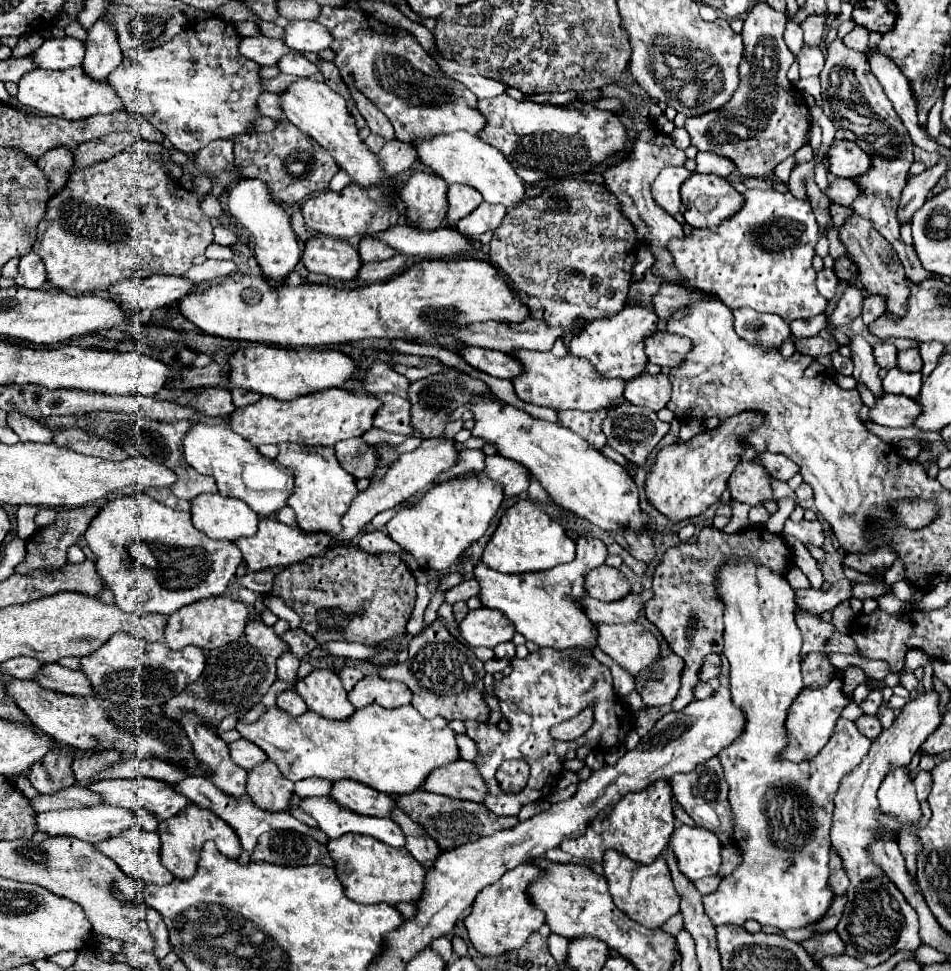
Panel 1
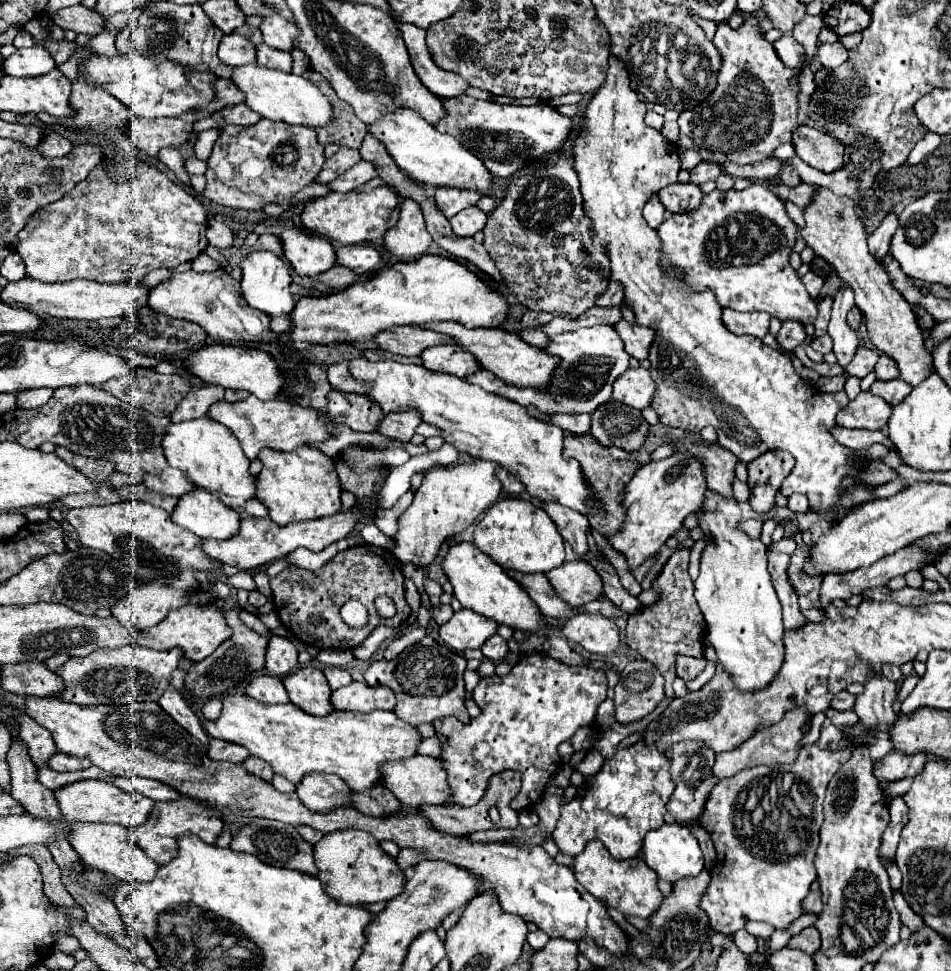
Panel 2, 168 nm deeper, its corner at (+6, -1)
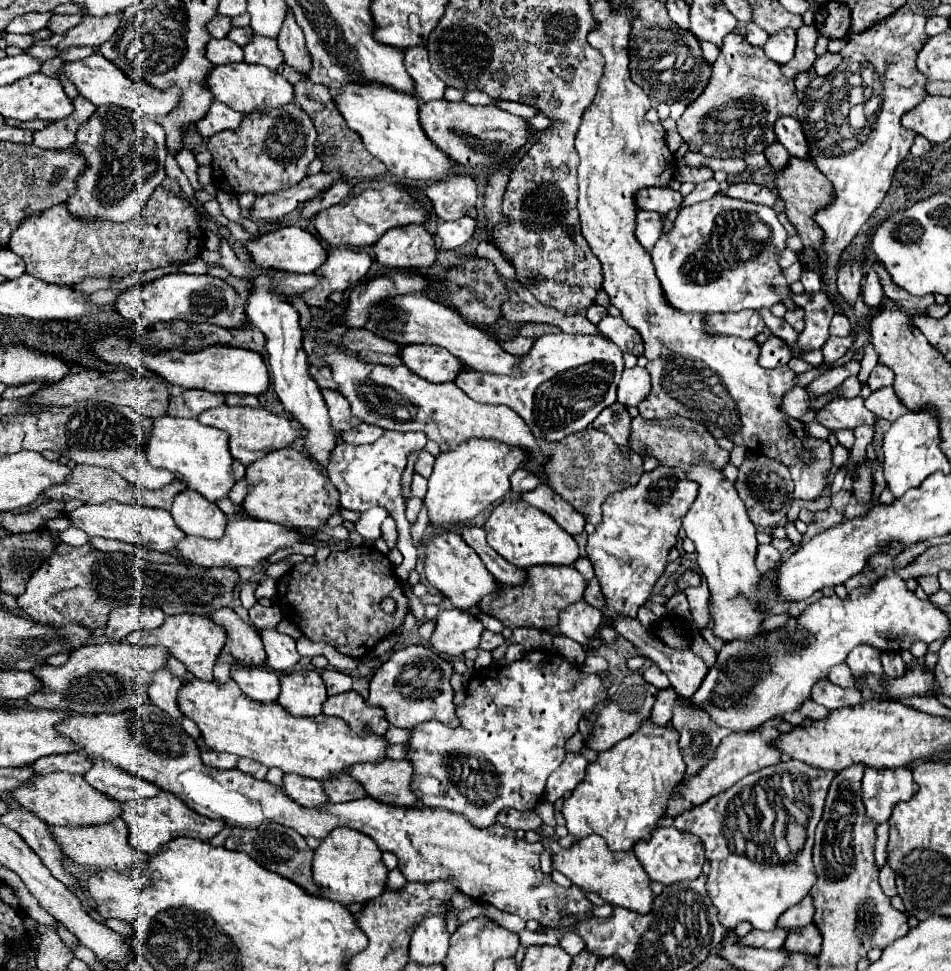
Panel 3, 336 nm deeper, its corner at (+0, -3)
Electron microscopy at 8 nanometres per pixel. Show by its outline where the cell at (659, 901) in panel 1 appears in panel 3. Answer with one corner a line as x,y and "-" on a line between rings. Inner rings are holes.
587,836
581,842
575,842
567,850
553,854
553,868
565,874
575,886
585,888
587,892
599,894
605,902
647,914
653,908
653,890
647,872
633,852
613,852
599,836

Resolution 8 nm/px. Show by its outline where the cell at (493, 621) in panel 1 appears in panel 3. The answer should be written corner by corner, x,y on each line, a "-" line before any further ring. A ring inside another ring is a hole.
443,610
437,618
437,628
431,636
435,650
461,656
463,652
477,648
481,642
481,632
485,630
483,622
467,610

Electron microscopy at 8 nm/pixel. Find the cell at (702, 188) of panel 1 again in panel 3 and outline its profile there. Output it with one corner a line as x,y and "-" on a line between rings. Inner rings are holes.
643,188
637,194
637,206
641,210
655,210
663,216
669,210
679,210
681,202
683,202
681,192
671,188

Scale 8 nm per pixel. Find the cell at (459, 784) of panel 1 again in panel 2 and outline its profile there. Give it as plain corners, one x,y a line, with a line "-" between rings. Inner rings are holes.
411,756
397,762
385,762
381,768
383,784
393,792
393,796
407,808
419,808
425,804
443,804
449,796
449,786
445,778
445,770
437,758
431,756

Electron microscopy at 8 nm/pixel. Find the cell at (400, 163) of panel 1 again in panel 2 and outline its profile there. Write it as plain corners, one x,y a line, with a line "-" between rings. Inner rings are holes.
361,160
359,164
355,164
353,168
349,168
347,172
343,172
339,178
335,178
333,182
327,184
329,192
349,192
349,190
355,190
359,188
361,184
369,182
371,178
377,176
377,170
371,162
365,162

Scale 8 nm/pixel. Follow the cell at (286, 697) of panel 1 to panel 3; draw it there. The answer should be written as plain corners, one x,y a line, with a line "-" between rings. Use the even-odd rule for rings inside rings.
233,668
231,678
239,684
245,696
257,702
275,702
281,686
279,676
273,670
265,668

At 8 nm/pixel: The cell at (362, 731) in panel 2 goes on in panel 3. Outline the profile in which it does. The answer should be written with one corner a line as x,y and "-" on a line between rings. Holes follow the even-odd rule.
193,678
179,690
177,700
181,712
197,722
203,740
211,750
247,756
267,768
277,766
285,774
299,774
321,782
335,774
349,772
349,766
353,764
385,760
387,748
391,746
385,736
357,736
349,724
333,716
289,716
277,702
263,704
249,700
233,680
219,686
217,682

